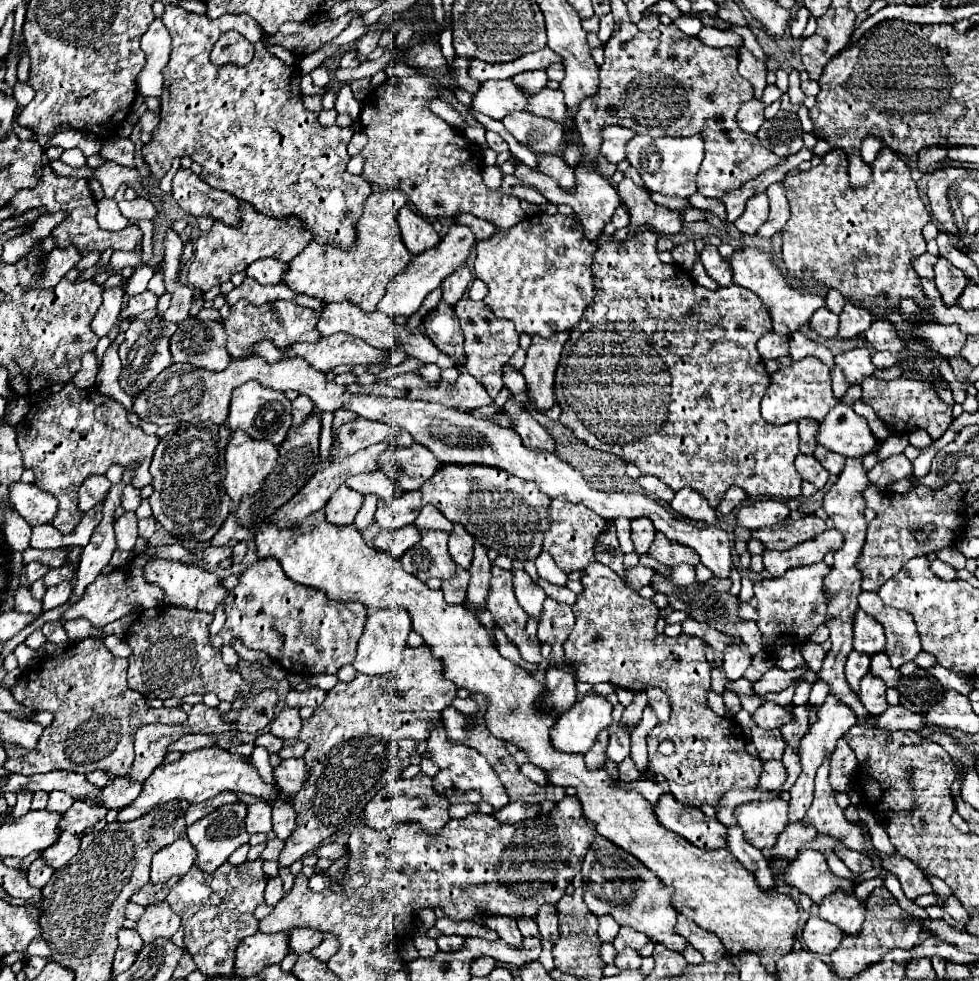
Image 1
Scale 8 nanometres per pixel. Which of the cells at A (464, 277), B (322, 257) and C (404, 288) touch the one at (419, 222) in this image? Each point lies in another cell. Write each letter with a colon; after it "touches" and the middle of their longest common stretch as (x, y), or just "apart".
A: apart
B: touches (400, 230)
C: touches (427, 248)

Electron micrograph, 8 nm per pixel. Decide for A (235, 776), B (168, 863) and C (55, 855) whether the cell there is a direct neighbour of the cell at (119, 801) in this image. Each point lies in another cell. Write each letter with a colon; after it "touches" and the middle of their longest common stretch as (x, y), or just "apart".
A: touches (133, 799)
B: apart
C: apart

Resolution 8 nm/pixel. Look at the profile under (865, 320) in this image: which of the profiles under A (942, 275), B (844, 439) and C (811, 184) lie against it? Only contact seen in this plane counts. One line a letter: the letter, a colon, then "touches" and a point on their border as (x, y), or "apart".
A: apart
B: apart
C: touches (862, 305)

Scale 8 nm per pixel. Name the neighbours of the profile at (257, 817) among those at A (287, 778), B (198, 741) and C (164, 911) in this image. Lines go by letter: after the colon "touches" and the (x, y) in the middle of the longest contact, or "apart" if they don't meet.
A: apart
B: apart
C: apart

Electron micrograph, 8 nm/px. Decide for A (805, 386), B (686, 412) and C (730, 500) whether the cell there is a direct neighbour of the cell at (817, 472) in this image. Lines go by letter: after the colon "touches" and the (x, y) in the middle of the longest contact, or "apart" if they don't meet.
A: apart
B: touches (795, 468)
C: apart

